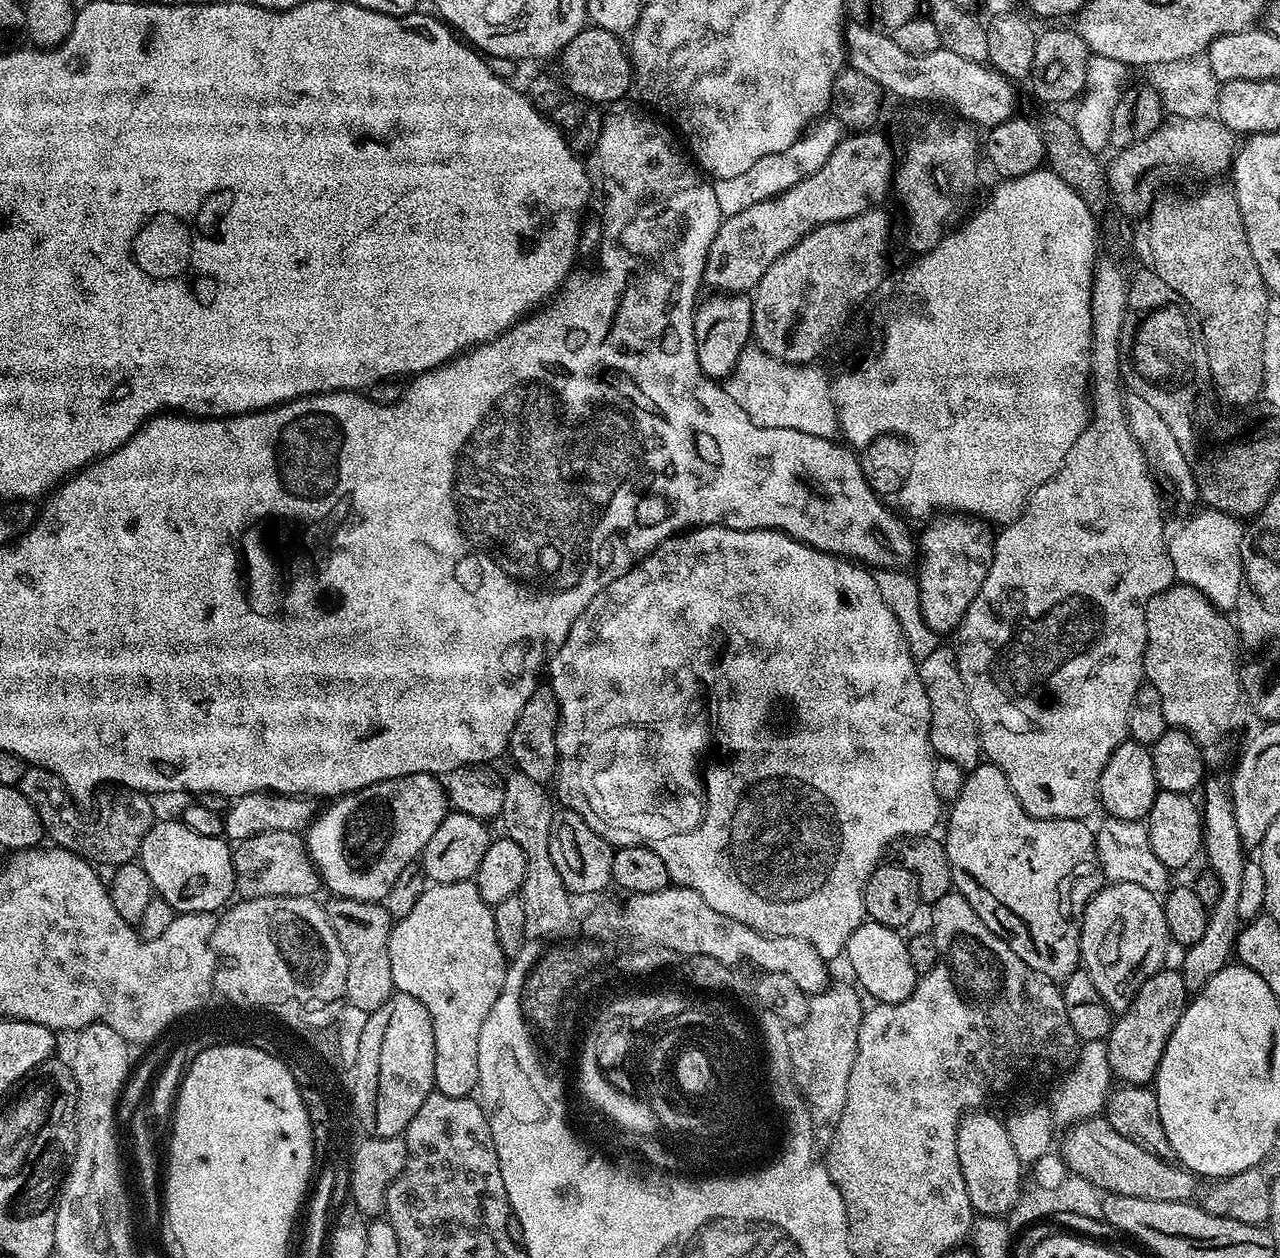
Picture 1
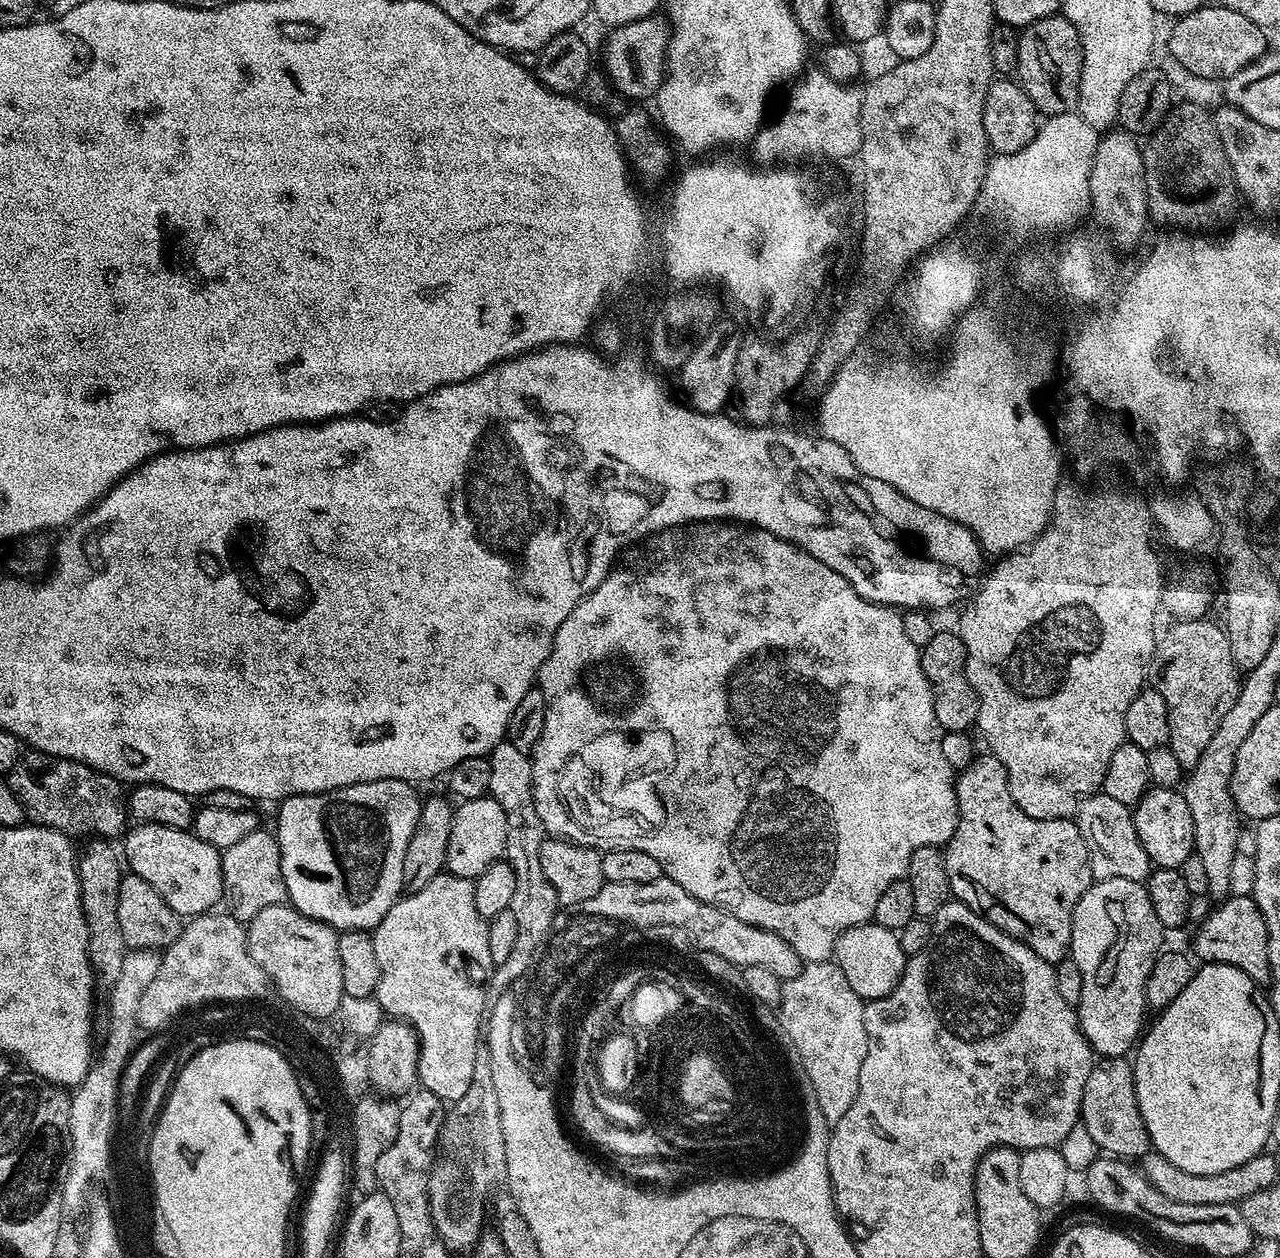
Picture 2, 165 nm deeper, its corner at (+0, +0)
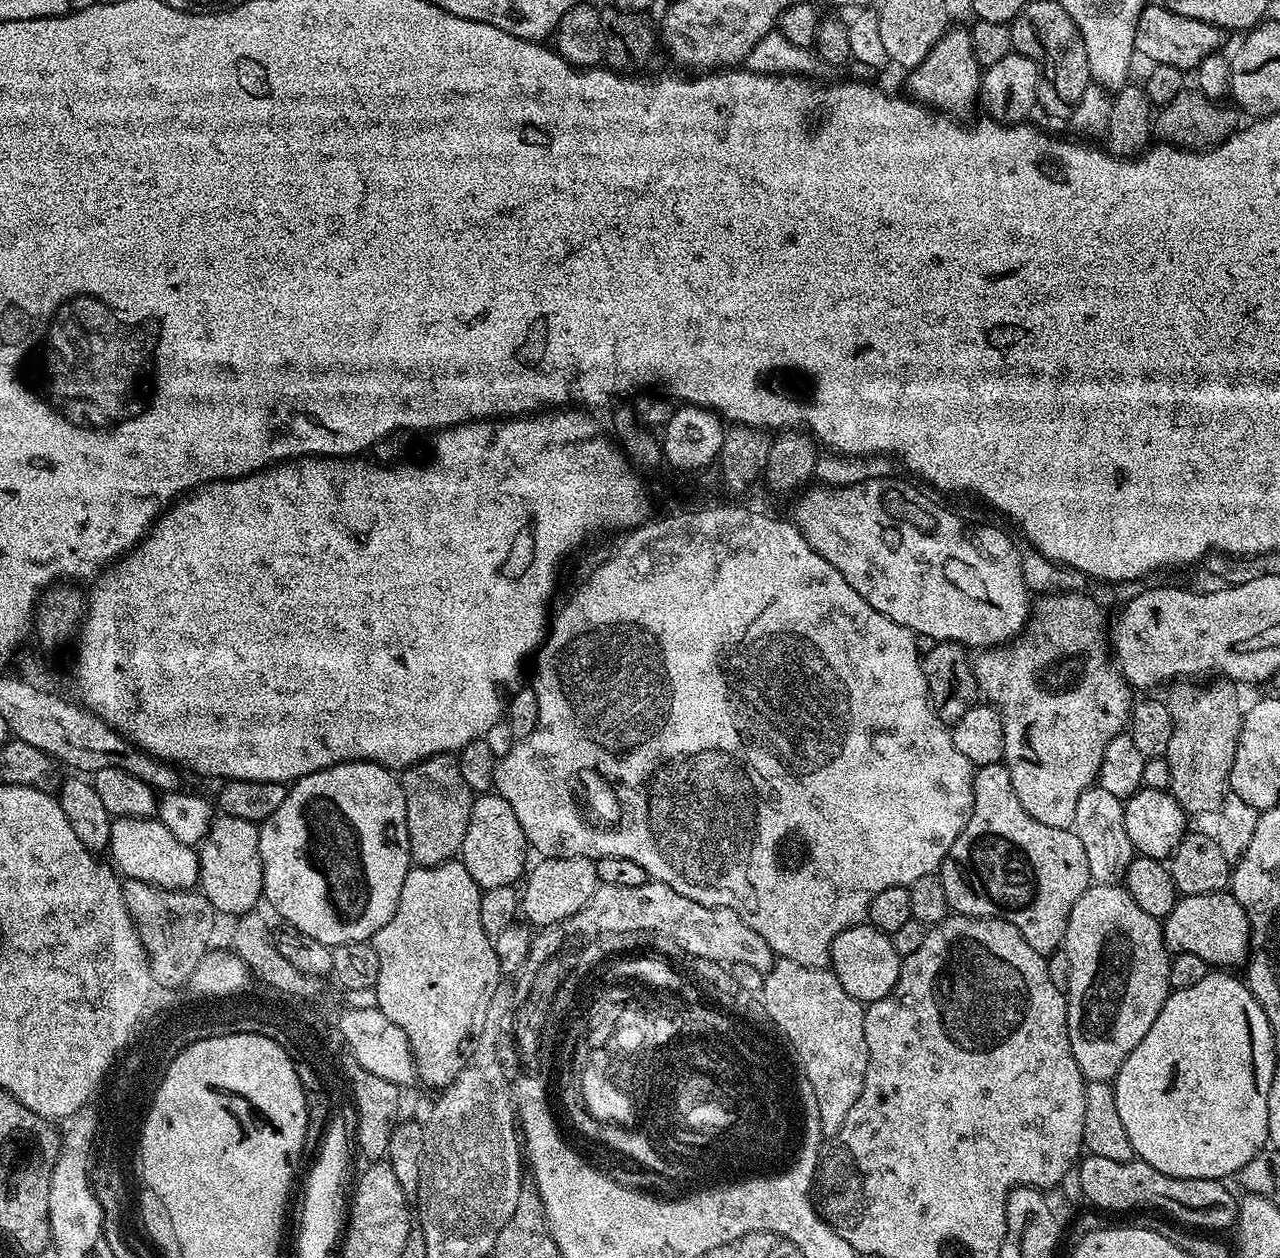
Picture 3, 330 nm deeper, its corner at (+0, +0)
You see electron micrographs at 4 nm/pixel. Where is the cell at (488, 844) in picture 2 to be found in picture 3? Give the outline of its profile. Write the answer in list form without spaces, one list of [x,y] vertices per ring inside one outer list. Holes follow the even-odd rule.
[[[498,794],[477,795],[472,801],[470,826],[466,826],[466,838],[462,838],[458,857],[466,870],[470,870],[470,878],[474,878],[482,890],[494,886],[513,886],[525,875],[530,864],[528,856],[528,839],[522,830],[522,822],[518,822],[514,810],[510,810],[510,802]]]

